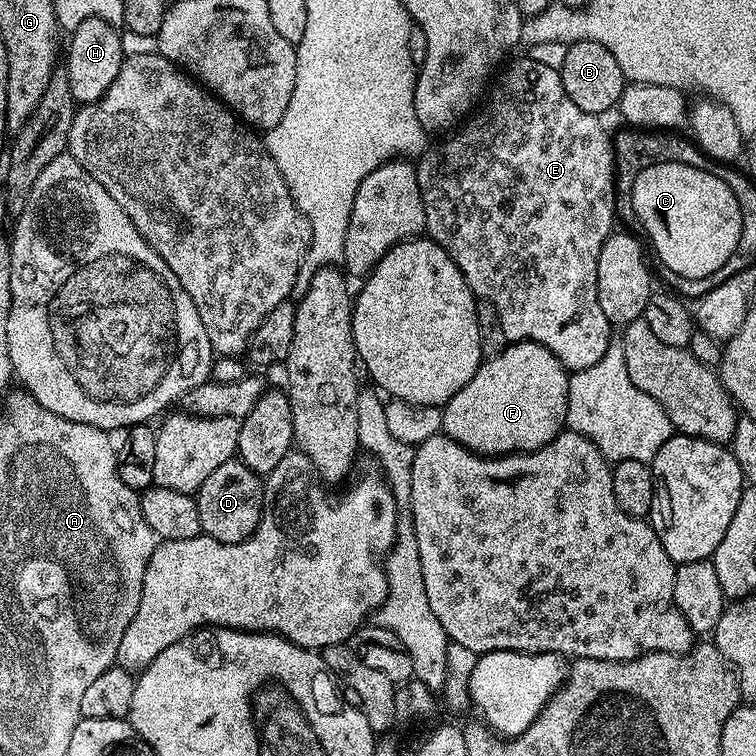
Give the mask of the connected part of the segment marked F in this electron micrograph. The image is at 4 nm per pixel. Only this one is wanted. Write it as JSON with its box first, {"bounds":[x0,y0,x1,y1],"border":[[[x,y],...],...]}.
{"bounds":[443,340,569,456],"border":[[[533,340],[509,343],[502,354],[489,356],[480,365],[480,369],[443,405],[443,435],[448,436],[462,447],[480,456],[511,456],[513,452],[533,452],[546,446],[551,440],[565,431],[568,419],[568,378],[569,371],[557,356],[546,346]]]}

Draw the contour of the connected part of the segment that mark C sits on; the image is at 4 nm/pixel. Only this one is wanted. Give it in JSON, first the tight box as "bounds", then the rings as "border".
{"bounds":[632,162,742,280],"border":[[[658,162],[646,166],[642,174],[634,180],[632,205],[636,215],[636,224],[644,227],[646,235],[652,239],[652,248],[656,256],[676,276],[684,280],[704,280],[707,276],[723,273],[730,254],[740,245],[742,234],[742,210],[738,206],[738,198],[734,198],[734,190],[709,172],[694,170],[694,166],[686,166],[678,162]]]}

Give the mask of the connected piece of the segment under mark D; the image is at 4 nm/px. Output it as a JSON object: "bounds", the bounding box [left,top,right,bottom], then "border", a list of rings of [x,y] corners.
{"bounds":[194,458,264,544],"border":[[[239,458],[222,462],[222,466],[218,466],[218,470],[214,470],[206,482],[202,482],[194,495],[198,518],[202,518],[203,535],[223,544],[237,544],[256,532],[264,505],[264,485],[261,477]]]}

